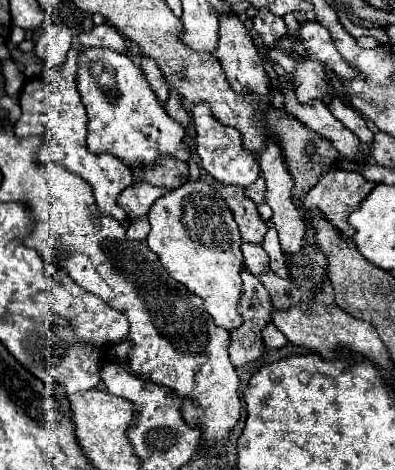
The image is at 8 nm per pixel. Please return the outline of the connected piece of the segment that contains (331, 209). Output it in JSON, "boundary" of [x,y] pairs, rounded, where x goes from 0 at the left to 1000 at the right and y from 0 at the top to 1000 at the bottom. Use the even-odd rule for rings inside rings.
{"boundary":[[[846,357],[846,362],[830,362],[825,370],[815,370],[810,383],[805,383],[805,391],[790,396],[790,400],[765,417],[759,430],[765,430],[765,443],[780,447],[780,451],[790,451],[790,447],[815,451],[810,460],[815,460],[825,472],[835,472],[835,477],[866,498],[866,506],[891,511],[896,498],[901,498],[901,489],[881,477],[881,460],[886,460],[896,447],[911,443],[911,430],[927,426],[927,417],[942,409],[947,396],[952,396],[947,387],[922,383],[916,370],[906,370],[906,366],[881,366],[881,362],[856,362],[856,357]]]}

